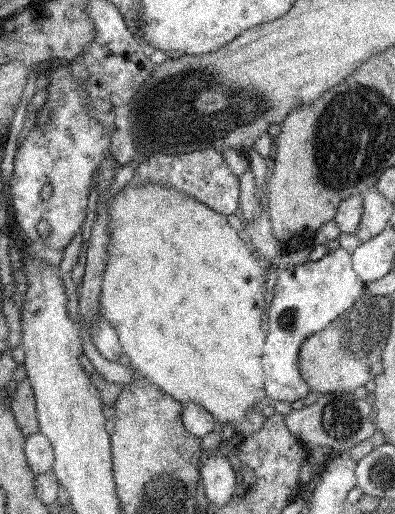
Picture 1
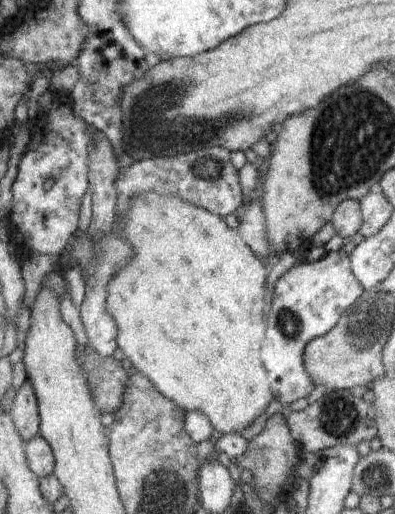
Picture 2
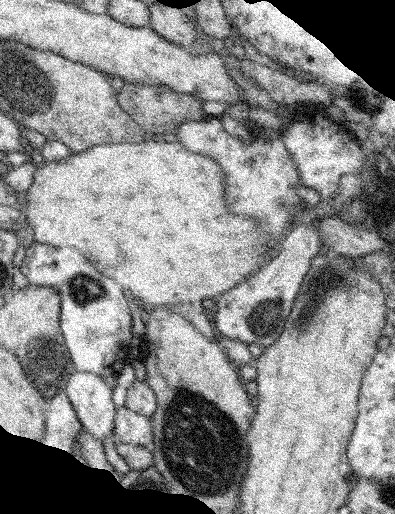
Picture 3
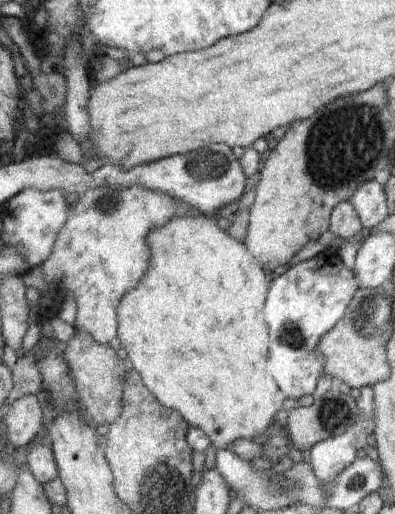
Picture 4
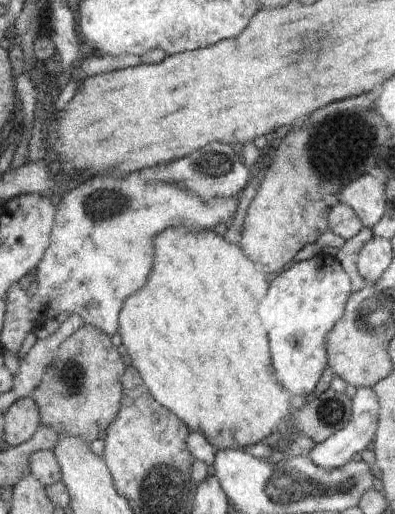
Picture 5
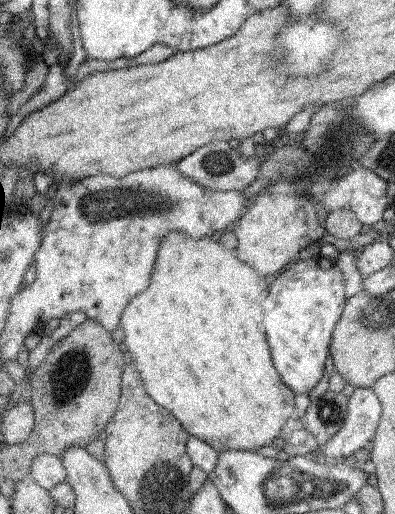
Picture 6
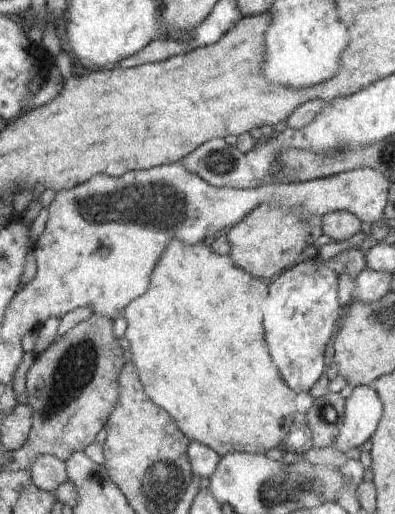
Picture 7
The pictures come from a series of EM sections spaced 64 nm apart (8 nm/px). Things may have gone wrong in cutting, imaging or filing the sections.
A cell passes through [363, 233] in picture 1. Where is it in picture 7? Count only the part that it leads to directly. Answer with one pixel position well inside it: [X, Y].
[99, 250]

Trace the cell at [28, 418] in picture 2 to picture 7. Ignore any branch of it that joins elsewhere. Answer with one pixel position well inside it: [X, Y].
[18, 426]

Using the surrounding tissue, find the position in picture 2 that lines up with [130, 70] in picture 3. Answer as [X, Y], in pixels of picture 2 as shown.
[87, 422]

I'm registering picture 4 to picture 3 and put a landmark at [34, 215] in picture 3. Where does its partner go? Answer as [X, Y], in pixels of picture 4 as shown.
[260, 414]

